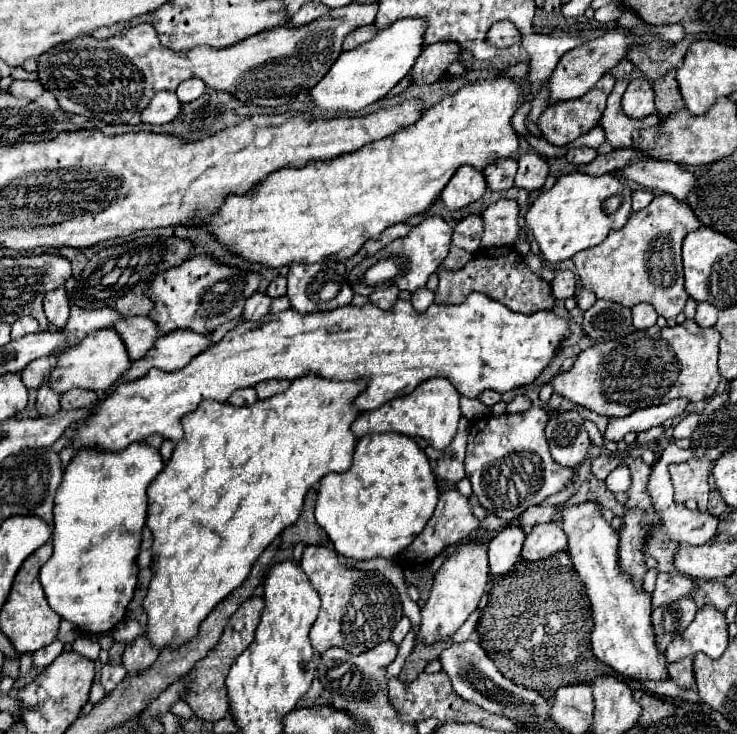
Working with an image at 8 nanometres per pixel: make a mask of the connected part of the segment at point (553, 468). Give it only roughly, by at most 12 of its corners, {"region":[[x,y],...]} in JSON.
{"region":[[547,412],[475,420],[465,472],[511,522],[565,488]]}

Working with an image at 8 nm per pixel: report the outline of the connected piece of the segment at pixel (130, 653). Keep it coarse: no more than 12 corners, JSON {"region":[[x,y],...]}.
{"region":[[143,636],[125,646],[129,674],[147,670],[159,656]]}

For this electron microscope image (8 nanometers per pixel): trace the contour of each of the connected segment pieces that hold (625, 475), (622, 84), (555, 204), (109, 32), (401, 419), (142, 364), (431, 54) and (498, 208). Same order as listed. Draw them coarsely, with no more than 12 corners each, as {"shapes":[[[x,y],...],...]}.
{"shapes":[[[617,466],[605,480],[609,490],[629,492],[631,474]],[[617,80],[599,122],[615,150],[633,148],[635,132],[663,128],[659,114],[631,120],[621,112],[627,80]],[[611,174],[561,176],[525,214],[547,262],[601,244],[631,214]],[[115,24],[111,28],[99,28],[93,32],[97,40],[107,38],[123,32],[127,24]],[[429,378],[407,396],[361,412],[355,438],[421,436],[443,450],[455,436],[459,392]],[[189,328],[157,340],[121,380],[149,368],[181,370],[209,348],[211,332]],[[453,40],[427,46],[409,72],[433,84],[461,54]],[[499,200],[483,210],[481,248],[513,246],[519,206]]]}

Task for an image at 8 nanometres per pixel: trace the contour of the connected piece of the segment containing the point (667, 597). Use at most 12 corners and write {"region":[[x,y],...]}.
{"region":[[659,572],[653,608],[693,596],[695,580]]}

